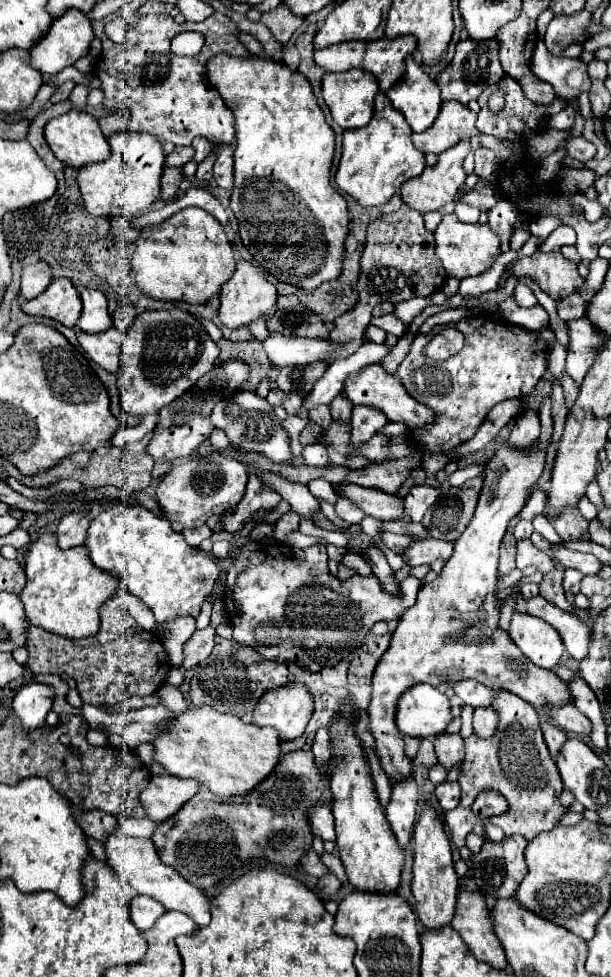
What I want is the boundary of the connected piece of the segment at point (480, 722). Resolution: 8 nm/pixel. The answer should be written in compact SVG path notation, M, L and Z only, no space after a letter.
M475 707L475 713L473 713L475 735L479 735L481 739L493 737L497 731L497 723L499 723L499 717L493 707Z

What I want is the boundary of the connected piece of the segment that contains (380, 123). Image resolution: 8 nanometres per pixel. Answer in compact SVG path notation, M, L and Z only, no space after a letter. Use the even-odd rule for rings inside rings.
M377 93L371 123L361 129L347 129L343 133L343 153L335 173L337 187L357 199L361 207L383 205L399 191L401 183L419 177L425 169L425 155L413 147L411 133L413 131L409 131L405 117L389 107L387 95Z

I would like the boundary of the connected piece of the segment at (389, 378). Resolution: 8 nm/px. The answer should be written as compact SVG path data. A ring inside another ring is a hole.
M369 365L369 367L363 367L359 373L353 373L351 377L347 377L345 381L345 397L357 407L357 405L367 405L367 407L375 407L379 411L385 413L385 417L393 423L403 423L407 425L409 429L413 427L421 427L425 423L431 423L433 421L433 413L429 411L429 407L417 403L399 383L399 379L391 373L387 373L383 369L383 365Z

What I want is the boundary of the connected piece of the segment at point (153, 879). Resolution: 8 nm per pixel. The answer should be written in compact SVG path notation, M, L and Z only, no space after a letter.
M117 829L115 835L107 837L105 841L105 851L107 851L107 863L117 871L121 881L129 883L133 889L137 889L141 895L149 895L157 899L167 911L181 911L187 917L195 921L197 927L207 927L211 921L211 911L209 911L209 897L187 883L173 867L163 865L161 859L157 857L157 851L153 847L151 839L139 839L139 837L127 837L121 829Z

